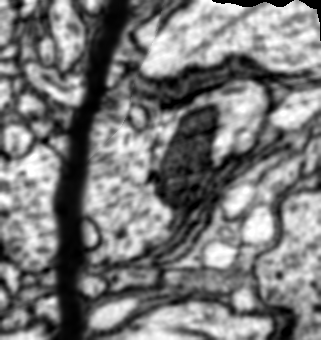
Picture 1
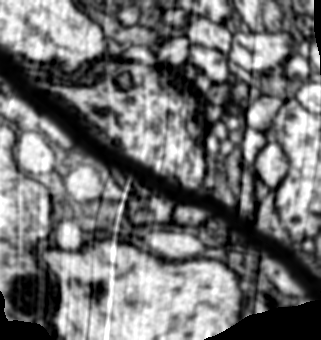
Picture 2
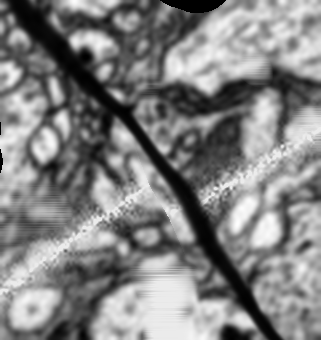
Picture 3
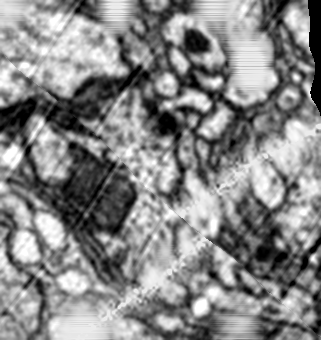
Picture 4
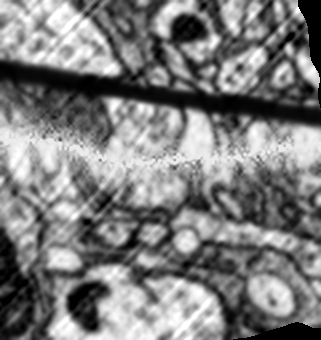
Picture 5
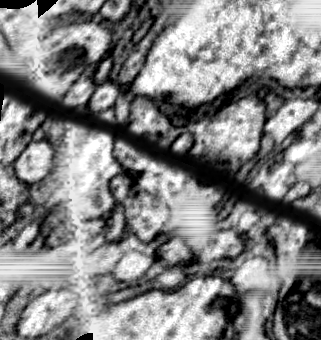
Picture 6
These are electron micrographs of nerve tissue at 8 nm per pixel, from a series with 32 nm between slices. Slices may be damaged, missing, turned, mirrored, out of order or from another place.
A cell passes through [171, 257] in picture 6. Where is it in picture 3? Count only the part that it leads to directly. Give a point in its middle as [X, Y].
[148, 237]

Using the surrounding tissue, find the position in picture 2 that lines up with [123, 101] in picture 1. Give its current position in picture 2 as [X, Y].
[149, 79]

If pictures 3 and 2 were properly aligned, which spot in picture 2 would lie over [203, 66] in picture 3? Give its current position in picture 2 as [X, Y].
[71, 46]

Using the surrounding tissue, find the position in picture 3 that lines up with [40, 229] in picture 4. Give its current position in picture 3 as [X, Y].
[252, 214]

